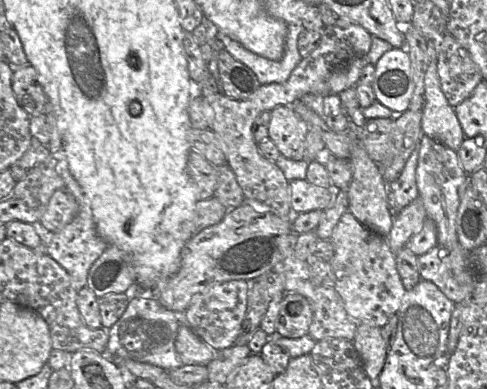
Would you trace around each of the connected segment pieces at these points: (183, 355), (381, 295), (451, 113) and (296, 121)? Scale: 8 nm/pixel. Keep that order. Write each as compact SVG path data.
M183 324L179 328L175 348L184 366L206 366L216 357L217 351L205 344L187 324Z
M346 211L335 226L330 241L334 256L329 261L336 277L334 289L341 297L348 316L357 324L382 328L394 315L406 292L386 237L380 236L361 224Z
M427 39L422 132L456 151L465 139L465 135L454 108L448 103L441 89L437 72L437 41Z
M281 105L271 111L268 139L276 145L283 157L294 161L305 159L305 140L309 131L306 122L289 105Z

